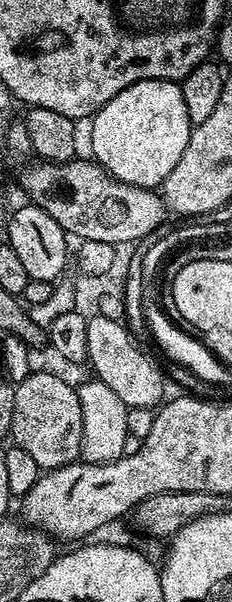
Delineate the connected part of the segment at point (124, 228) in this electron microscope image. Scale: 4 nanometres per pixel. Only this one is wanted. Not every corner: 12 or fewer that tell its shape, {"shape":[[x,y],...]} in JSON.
{"shape":[[94,159],[34,162],[26,199],[68,237],[121,246],[158,233],[162,195]]}

